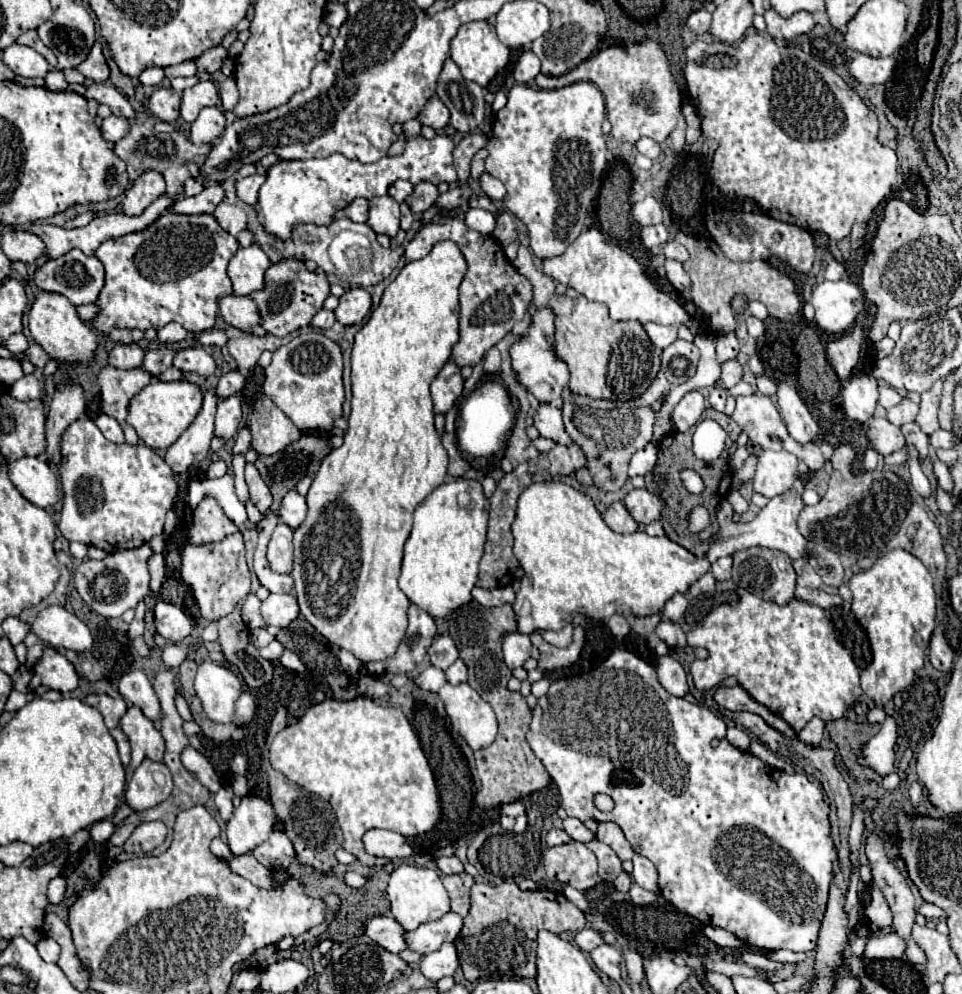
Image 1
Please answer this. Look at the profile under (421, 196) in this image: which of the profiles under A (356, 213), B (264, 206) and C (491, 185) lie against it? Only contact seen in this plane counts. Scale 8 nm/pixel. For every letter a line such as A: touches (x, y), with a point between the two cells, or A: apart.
A: apart
B: touches (426, 180)
C: apart

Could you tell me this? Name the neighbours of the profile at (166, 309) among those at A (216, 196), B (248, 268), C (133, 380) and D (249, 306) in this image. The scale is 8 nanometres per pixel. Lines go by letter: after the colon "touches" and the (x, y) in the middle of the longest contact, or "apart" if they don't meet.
A: touches (189, 214)
B: touches (227, 272)
C: apart
D: touches (219, 300)

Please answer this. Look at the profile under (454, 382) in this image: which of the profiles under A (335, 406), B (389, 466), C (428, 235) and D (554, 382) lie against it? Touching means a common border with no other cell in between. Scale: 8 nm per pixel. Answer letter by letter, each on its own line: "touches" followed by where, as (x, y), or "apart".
A: apart
B: touches (431, 384)
C: touches (456, 363)
D: apart

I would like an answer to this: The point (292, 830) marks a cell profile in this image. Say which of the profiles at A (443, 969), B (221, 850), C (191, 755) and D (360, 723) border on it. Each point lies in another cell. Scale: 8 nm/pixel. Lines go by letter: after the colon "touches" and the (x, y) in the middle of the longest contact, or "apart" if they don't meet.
A: apart
B: apart
C: apart
D: touches (317, 795)

